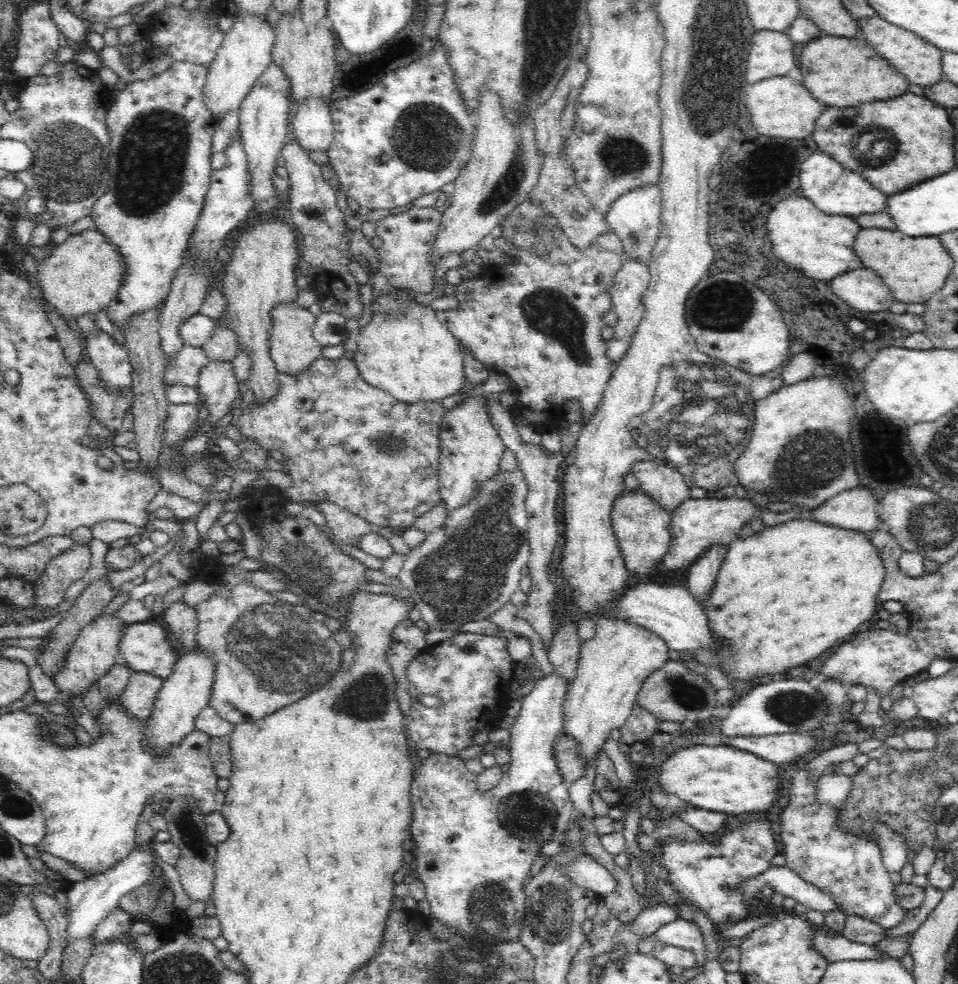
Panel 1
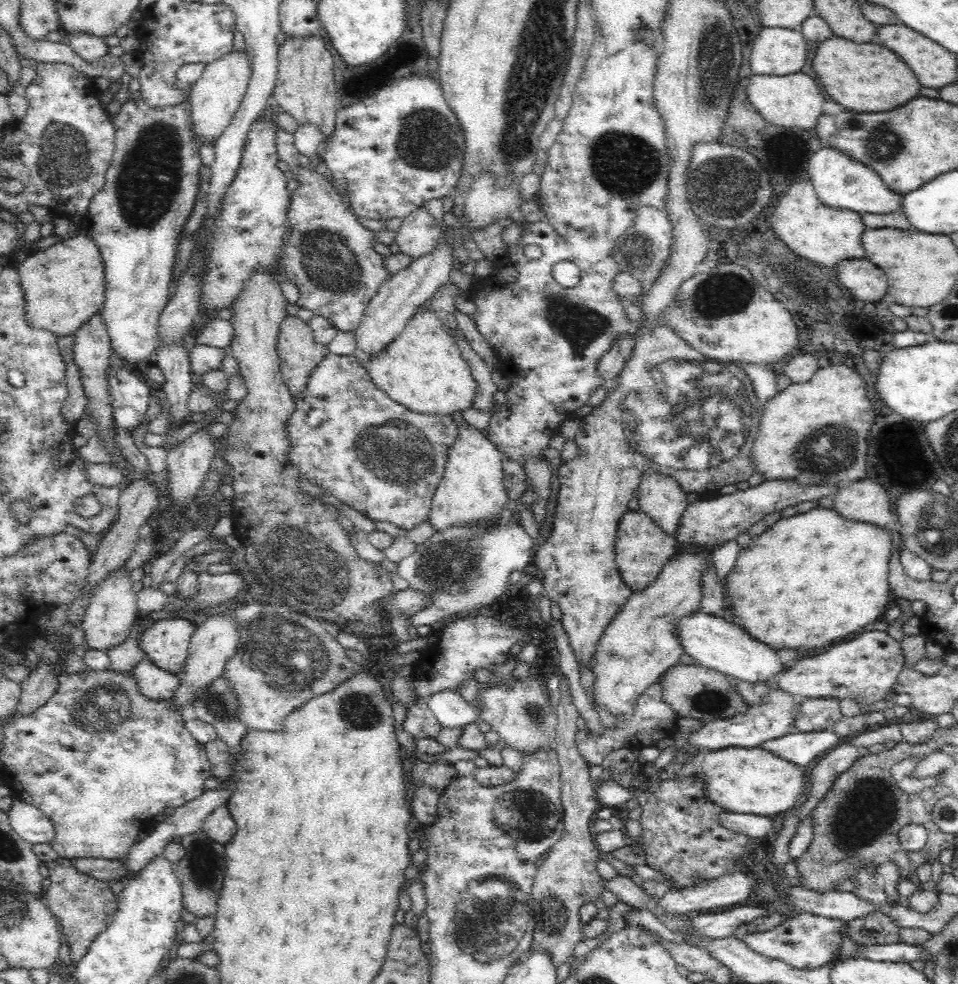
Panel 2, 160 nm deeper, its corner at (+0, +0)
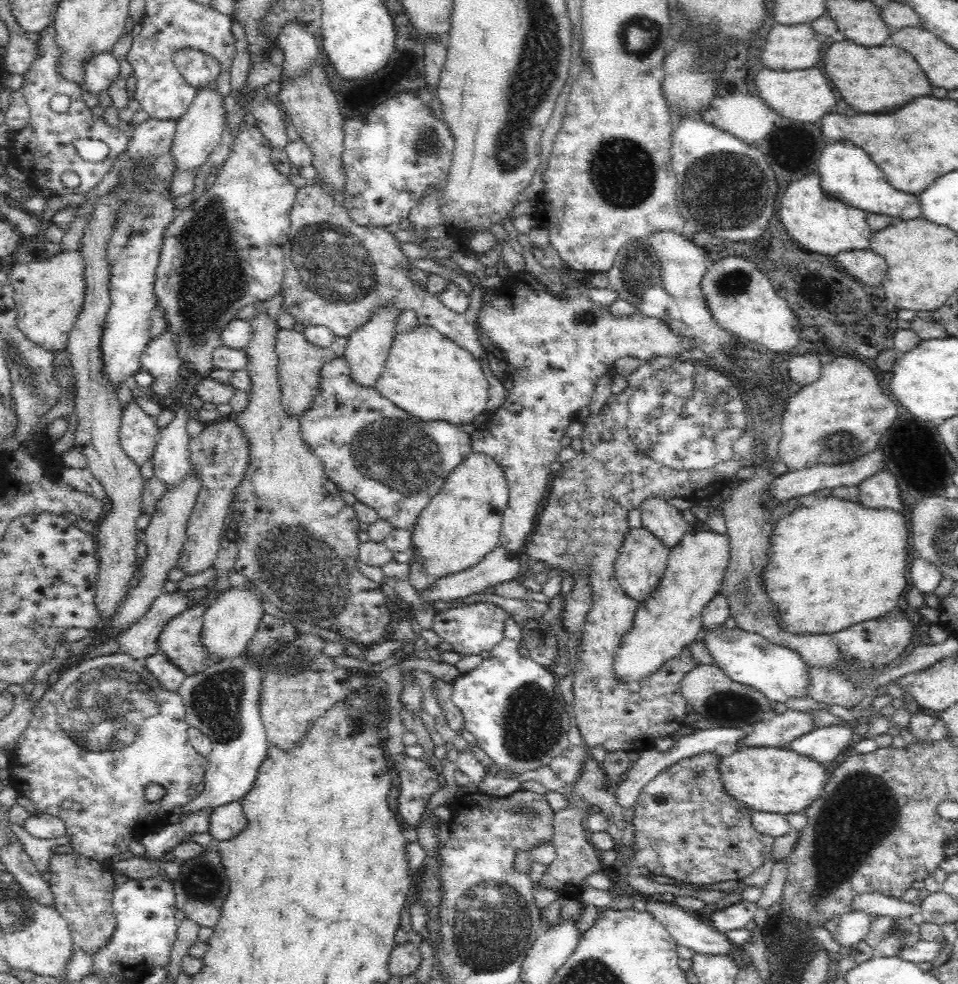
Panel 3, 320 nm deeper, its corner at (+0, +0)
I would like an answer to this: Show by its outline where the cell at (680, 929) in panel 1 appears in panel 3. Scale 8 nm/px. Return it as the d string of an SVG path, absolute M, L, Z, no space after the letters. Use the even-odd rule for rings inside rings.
M742 900L738 904L732 904L719 912L714 912L708 923L722 934L730 930L742 930L748 922L754 921L756 911L756 903Z

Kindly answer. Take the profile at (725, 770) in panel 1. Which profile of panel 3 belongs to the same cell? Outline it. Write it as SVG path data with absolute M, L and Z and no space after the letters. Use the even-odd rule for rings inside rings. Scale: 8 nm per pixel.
M748 747L742 749L742 752L723 757L719 762L719 774L725 792L750 810L785 815L804 812L822 794L832 772L826 770L824 763L801 756L789 748Z

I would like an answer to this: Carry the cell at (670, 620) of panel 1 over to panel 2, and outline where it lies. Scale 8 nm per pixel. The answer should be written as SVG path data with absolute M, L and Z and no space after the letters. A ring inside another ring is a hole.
M696 611L682 617L677 622L677 638L688 656L695 658L696 663L703 668L732 676L744 682L762 683L776 681L782 672L789 669L778 654L769 646L758 646L758 640L750 636L743 628L725 621L720 616Z

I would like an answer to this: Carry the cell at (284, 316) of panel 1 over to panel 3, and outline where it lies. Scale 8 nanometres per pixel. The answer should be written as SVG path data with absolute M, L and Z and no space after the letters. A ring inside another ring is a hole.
M279 329L274 342L274 351L278 355L278 384L282 394L281 404L290 418L302 418L311 406L314 406L315 398L318 398L320 384L319 374L324 363L338 357L330 347L320 348L314 343L308 342L304 334L294 329Z

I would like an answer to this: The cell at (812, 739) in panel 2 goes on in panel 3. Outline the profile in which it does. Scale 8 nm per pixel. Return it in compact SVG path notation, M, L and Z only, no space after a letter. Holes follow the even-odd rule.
M842 725L815 728L789 742L789 749L816 762L832 762L850 747L853 730Z

